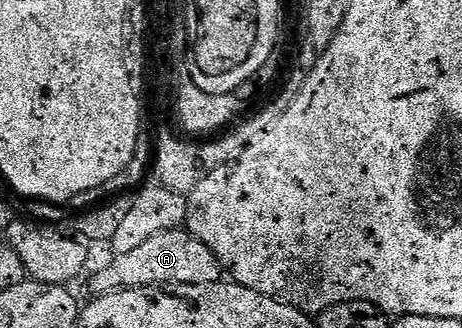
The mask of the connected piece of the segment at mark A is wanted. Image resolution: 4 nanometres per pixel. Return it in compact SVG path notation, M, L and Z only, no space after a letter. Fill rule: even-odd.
M175 230L154 234L142 246L131 252L115 257L116 265L112 268L113 285L120 288L155 288L157 286L175 286L177 284L215 284L221 279L222 269L216 256L201 240L195 240L187 230Z

